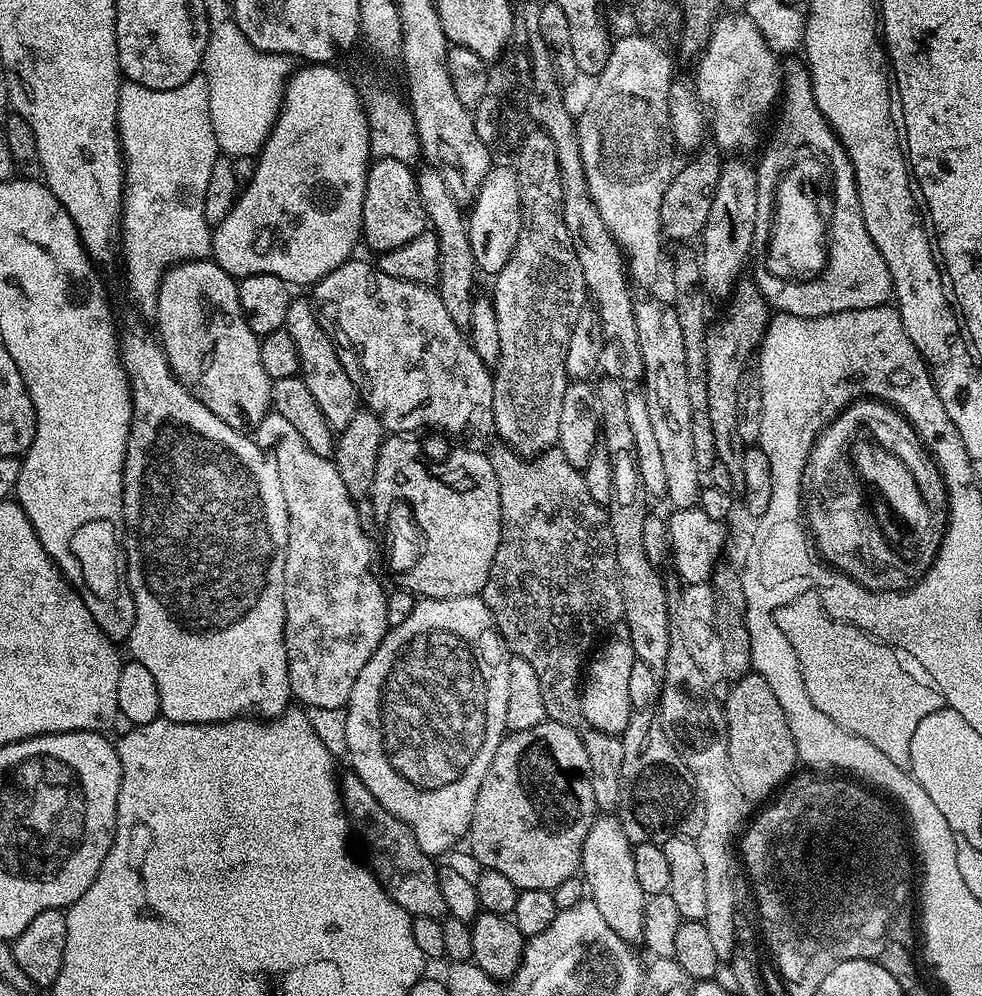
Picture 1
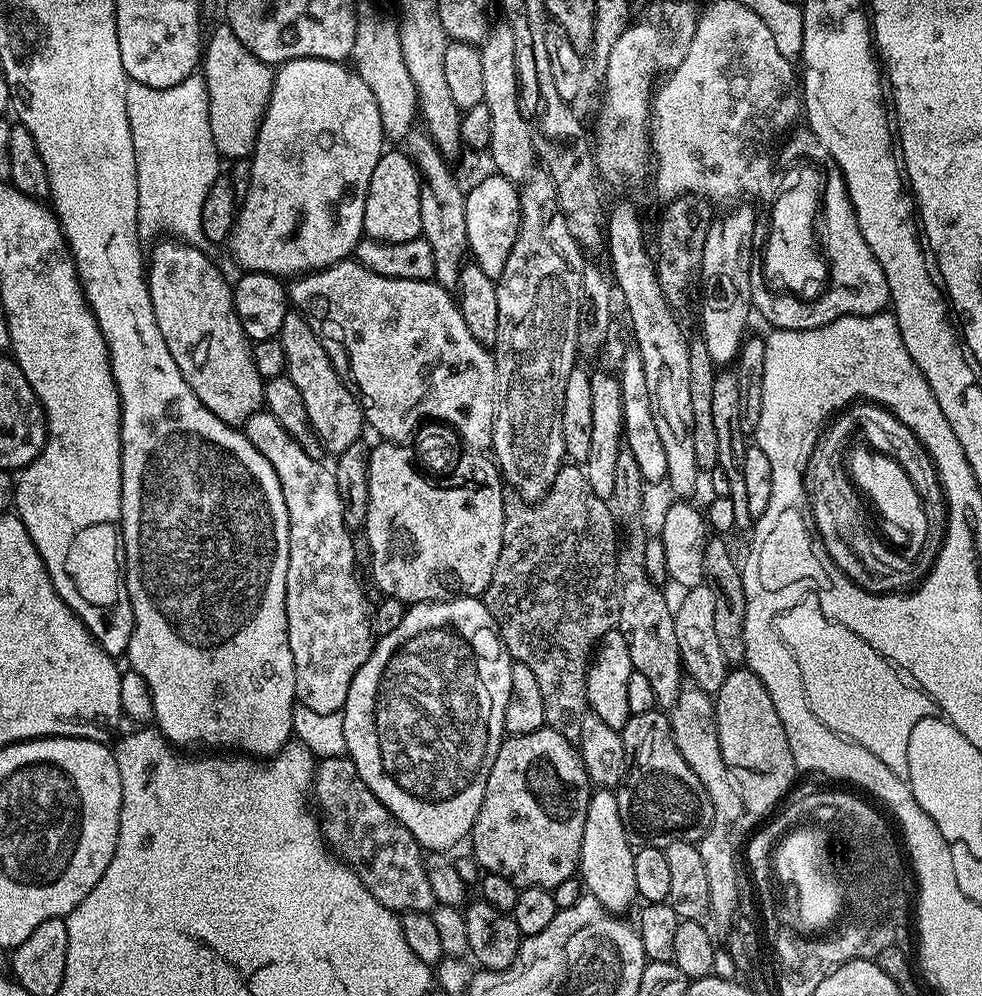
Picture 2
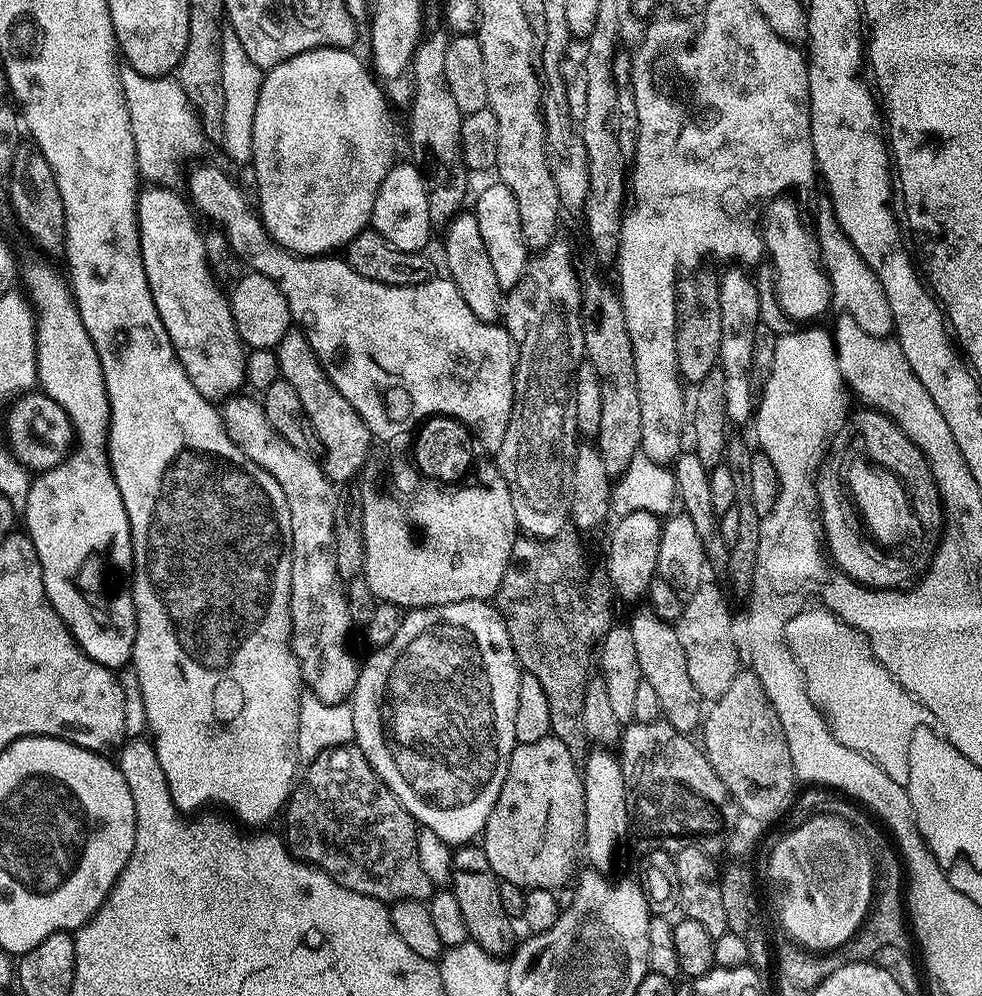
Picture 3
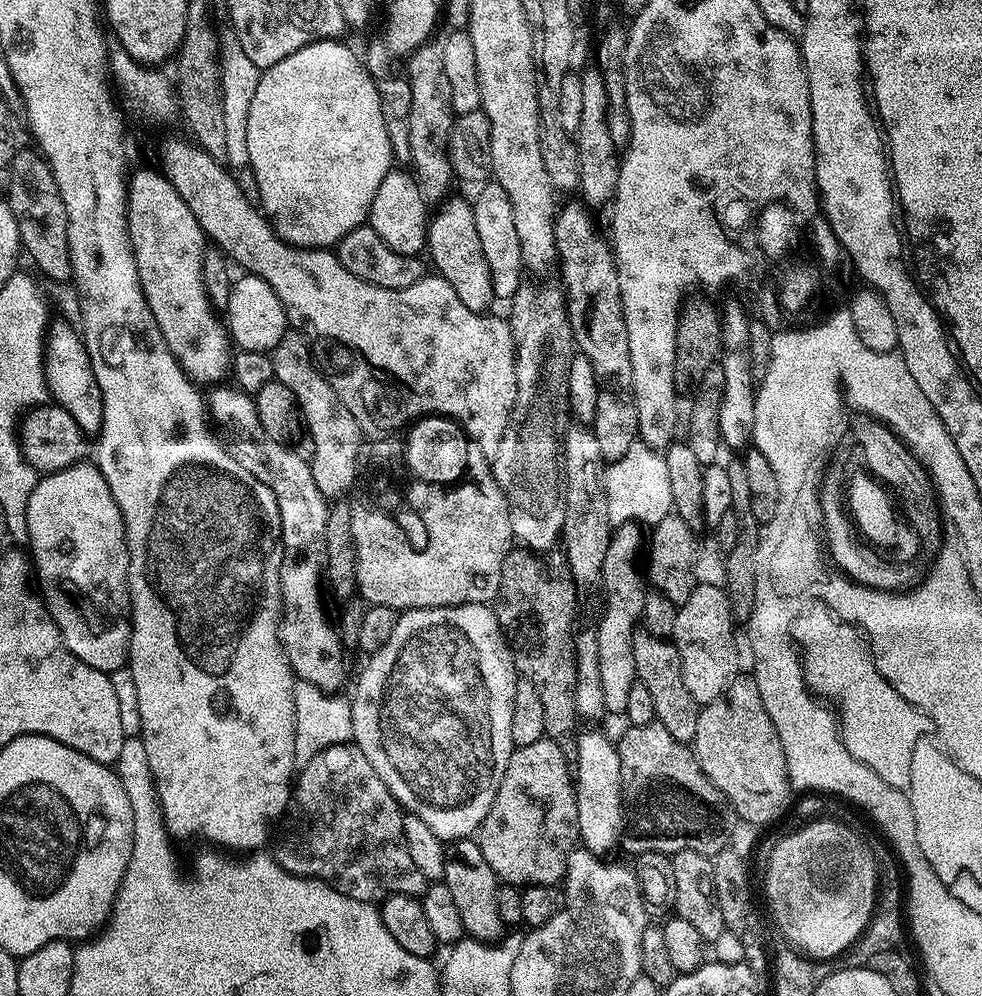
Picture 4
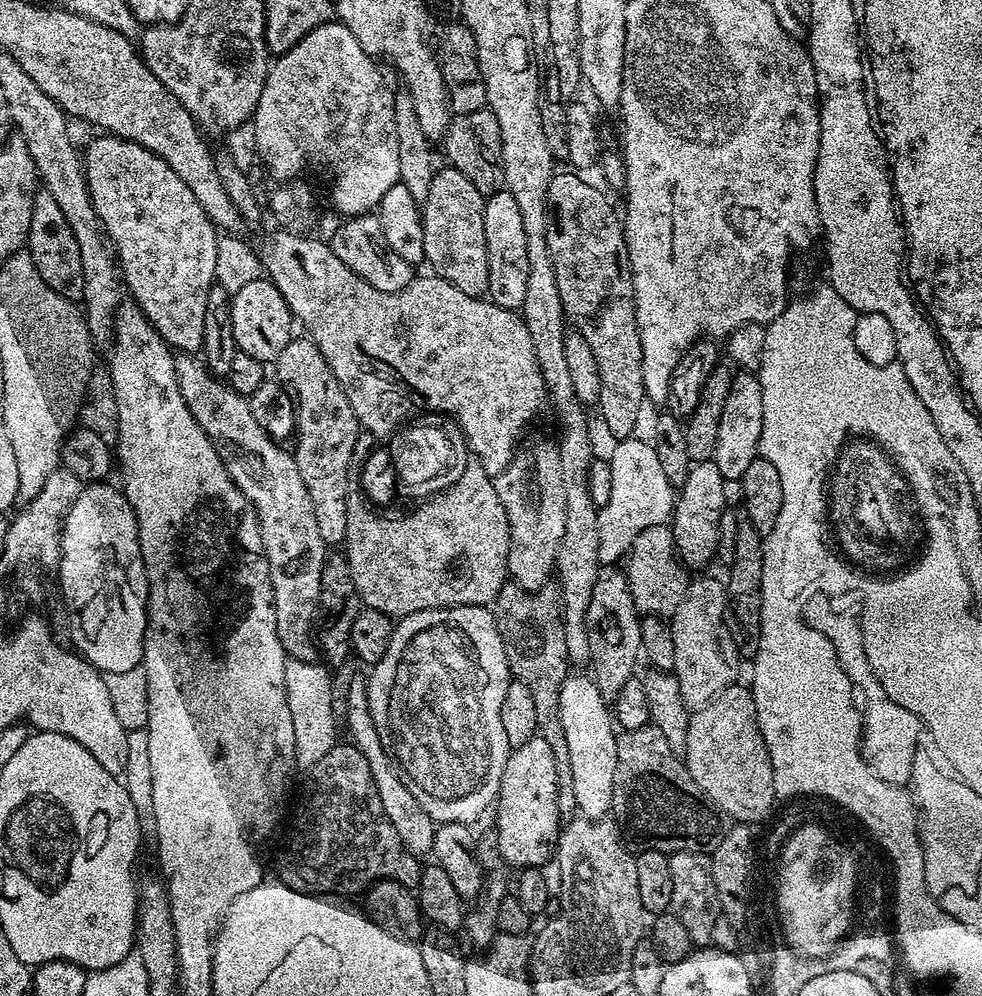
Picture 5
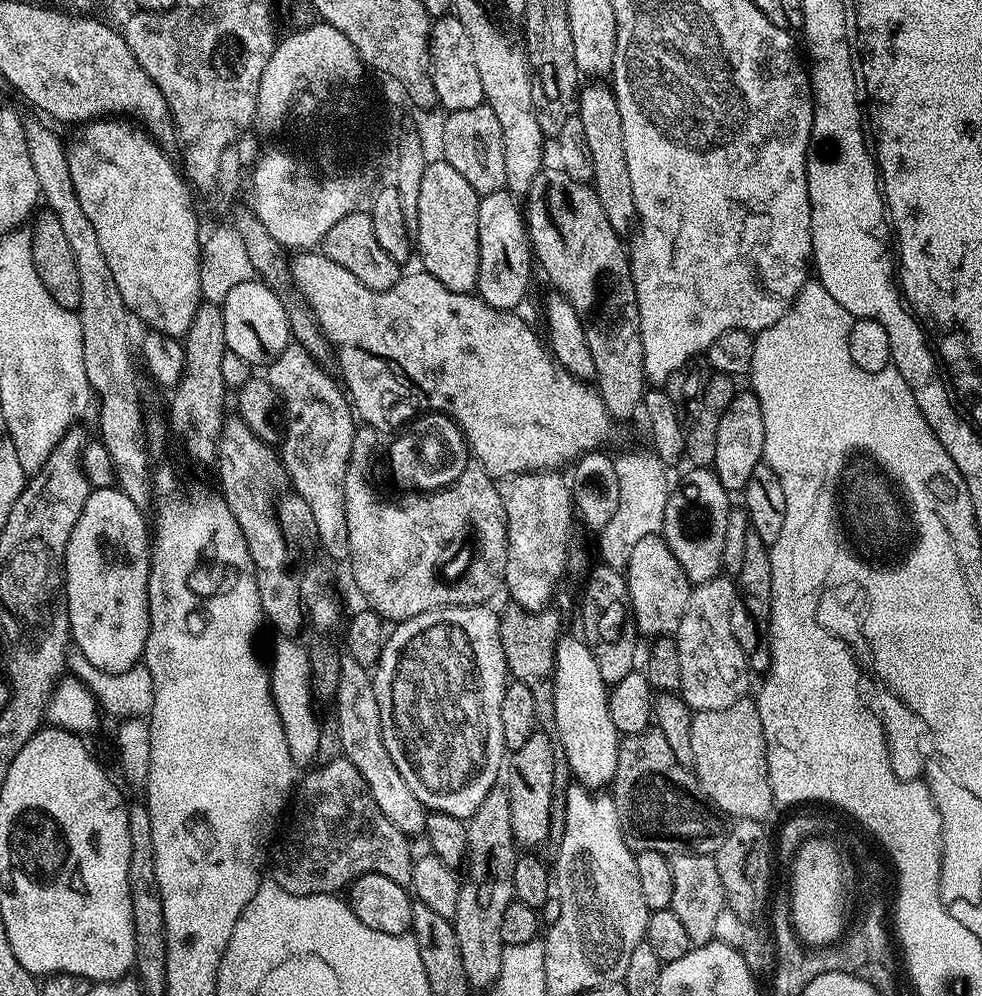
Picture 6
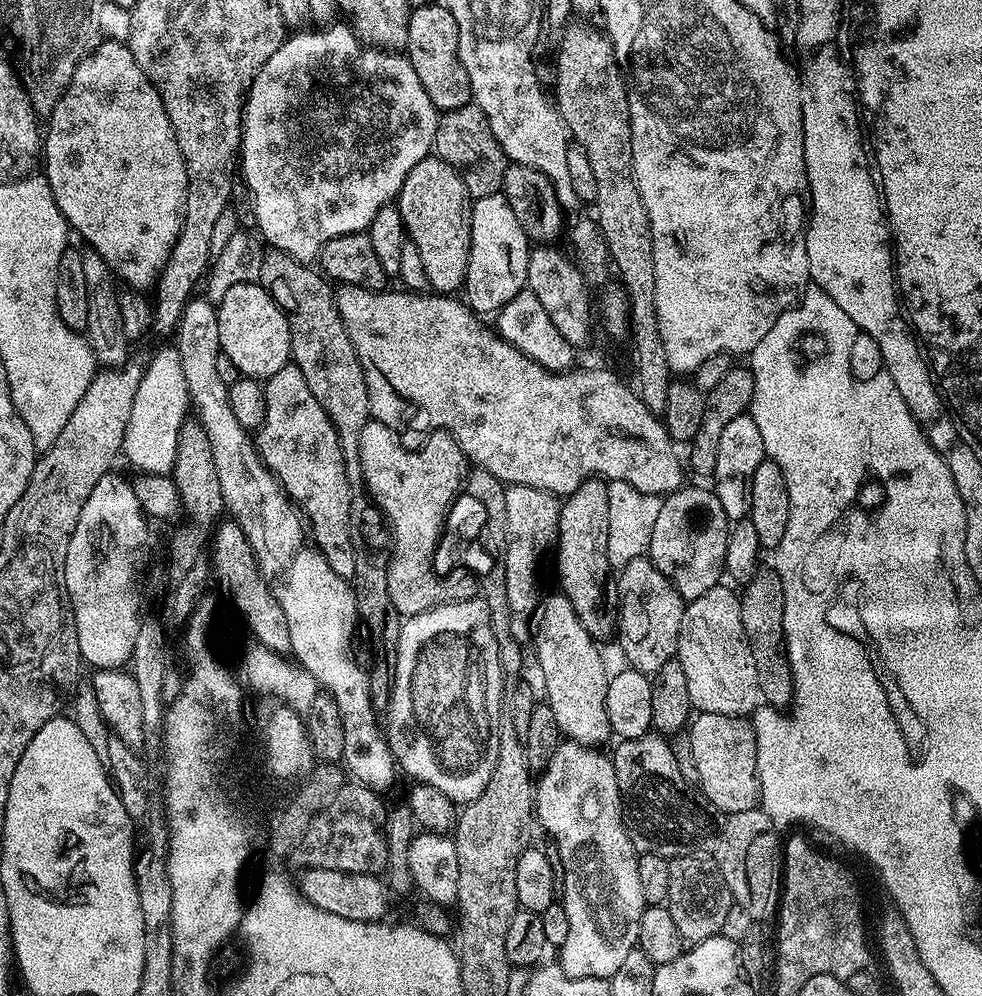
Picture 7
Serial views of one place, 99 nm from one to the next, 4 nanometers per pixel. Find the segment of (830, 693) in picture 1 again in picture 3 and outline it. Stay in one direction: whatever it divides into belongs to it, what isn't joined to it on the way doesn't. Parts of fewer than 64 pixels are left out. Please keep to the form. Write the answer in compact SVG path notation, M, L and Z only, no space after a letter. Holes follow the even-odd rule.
M806 610L804 614L795 615L786 622L784 641L800 667L805 690L811 694L812 700L816 700L816 704L820 704L820 708L828 712L829 719L833 721L838 742L852 744L855 752L888 765L903 765L904 752L908 752L908 748L904 748L904 744L908 744L908 732L912 732L912 728L916 728L920 720L928 720L928 707L911 696L896 680L895 675L887 672L876 661L867 635L837 623L837 620L832 619L826 612Z

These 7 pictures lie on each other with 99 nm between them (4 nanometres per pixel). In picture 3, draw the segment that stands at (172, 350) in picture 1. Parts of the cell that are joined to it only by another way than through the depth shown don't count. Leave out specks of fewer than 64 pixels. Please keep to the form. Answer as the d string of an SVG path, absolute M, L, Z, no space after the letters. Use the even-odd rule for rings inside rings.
M148 186L145 189L145 192L143 189L138 196L136 223L140 226L142 266L146 270L146 282L150 286L154 306L158 306L158 318L162 318L166 334L170 334L172 349L176 351L180 365L190 378L194 390L198 390L198 394L202 394L204 400L223 402L228 397L237 395L245 387L246 348L232 317L232 305L225 289L223 292L212 277L213 269L206 258L202 228L196 225L197 217L189 201L183 195L180 197L178 193L172 192L176 190L166 186Z

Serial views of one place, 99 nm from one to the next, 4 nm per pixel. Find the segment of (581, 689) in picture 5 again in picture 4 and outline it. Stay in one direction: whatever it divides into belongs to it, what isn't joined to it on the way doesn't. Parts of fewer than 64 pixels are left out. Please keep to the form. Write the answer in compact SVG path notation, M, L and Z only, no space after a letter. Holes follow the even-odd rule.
M581 731L576 736L578 753L578 803L580 805L579 839L588 851L608 854L612 844L620 840L622 832L622 805L620 802L620 759L613 741L604 740L600 732Z

